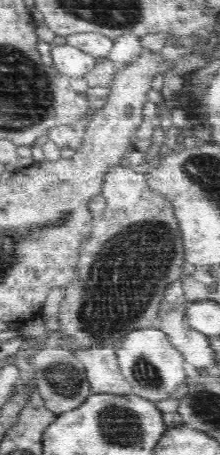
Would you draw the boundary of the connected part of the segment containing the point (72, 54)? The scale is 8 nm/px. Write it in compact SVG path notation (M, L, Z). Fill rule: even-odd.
M66 43L52 47L51 56L54 70L67 78L82 78L88 74L98 63L98 59L74 48Z

